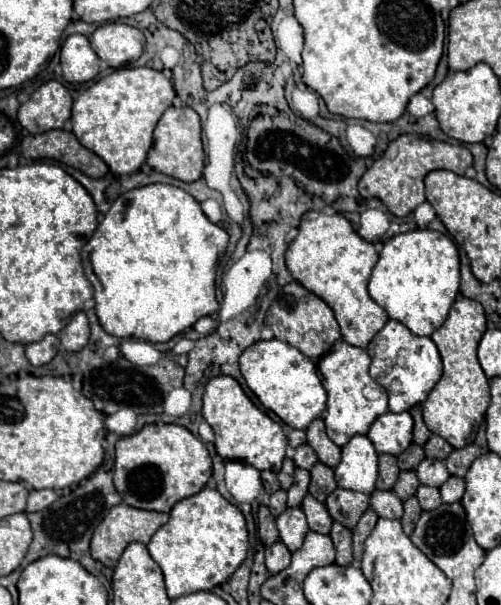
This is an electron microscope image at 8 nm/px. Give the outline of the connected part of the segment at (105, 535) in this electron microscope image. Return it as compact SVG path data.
M118 504L118 506L112 506L110 512L106 514L106 518L100 522L98 530L94 532L92 536L92 542L90 542L90 552L92 552L92 558L102 562L104 566L108 568L114 568L118 564L118 558L122 556L124 548L130 544L130 542L142 542L142 544L148 544L150 538L154 536L154 532L168 522L168 514L162 514L162 512L152 512L152 510L140 510L140 508L132 508L132 506L126 506L126 504Z

